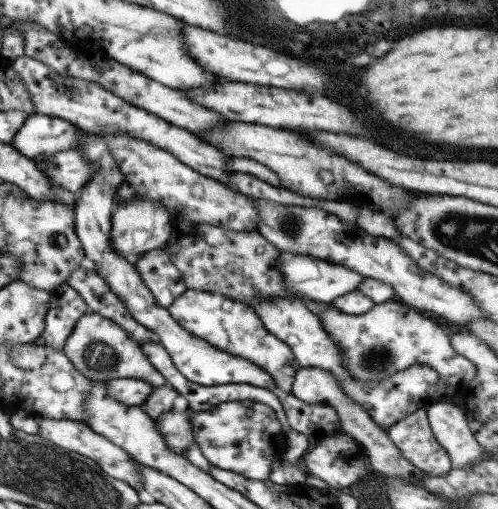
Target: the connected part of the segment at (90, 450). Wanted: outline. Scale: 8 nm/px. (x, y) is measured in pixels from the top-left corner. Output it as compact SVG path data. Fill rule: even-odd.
M47 418L46 420L41 420L40 423L39 436L43 434L46 441L51 441L62 449L75 452L85 458L96 461L99 468L111 478L125 482L136 490L142 488L141 481L139 481L140 474L136 469L136 462L121 447L115 446L104 436L93 432L87 425L75 420L67 420L66 418L61 420Z

